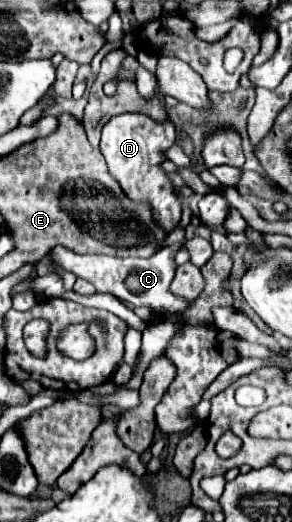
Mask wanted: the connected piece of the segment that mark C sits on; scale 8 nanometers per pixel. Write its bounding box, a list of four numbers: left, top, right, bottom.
[47,243,191,319]

